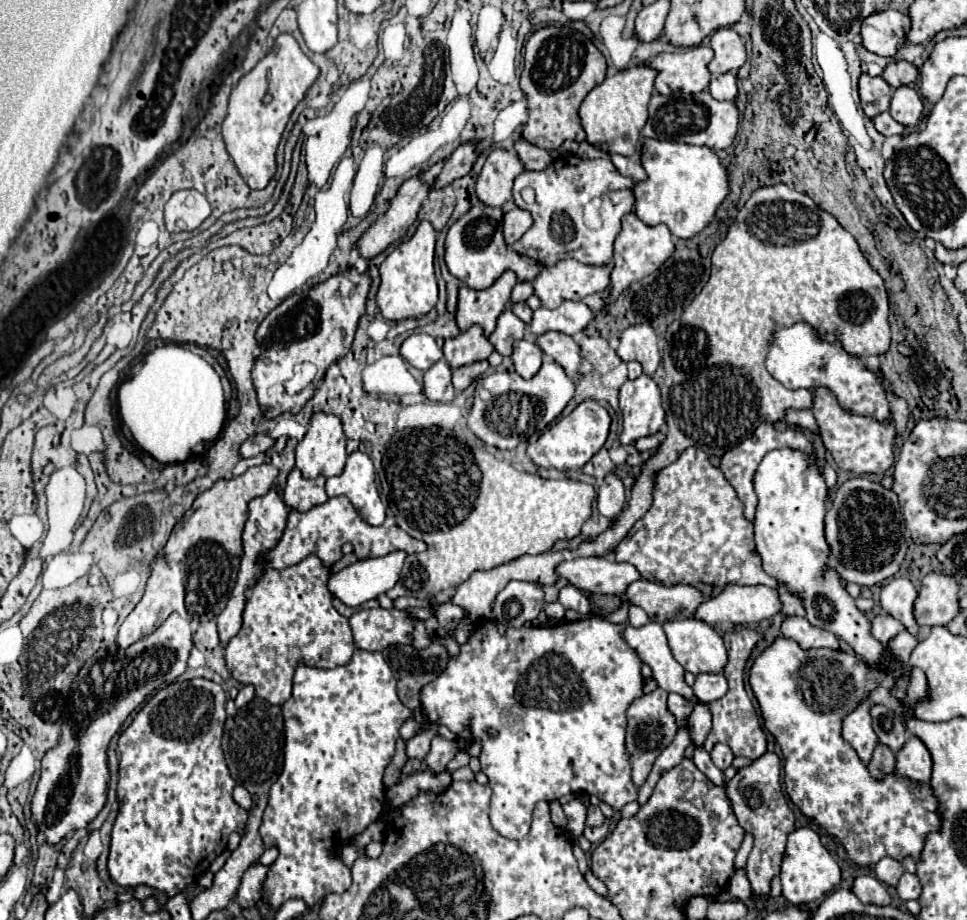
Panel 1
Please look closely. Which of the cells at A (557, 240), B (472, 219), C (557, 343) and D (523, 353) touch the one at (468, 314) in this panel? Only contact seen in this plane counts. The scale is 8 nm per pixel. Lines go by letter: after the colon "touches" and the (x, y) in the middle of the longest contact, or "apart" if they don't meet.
A: apart
B: touches (495, 281)
C: apart
D: apart

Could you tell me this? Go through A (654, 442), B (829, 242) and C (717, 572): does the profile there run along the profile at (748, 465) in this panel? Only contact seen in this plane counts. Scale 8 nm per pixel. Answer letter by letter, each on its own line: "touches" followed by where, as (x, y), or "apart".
A: apart
B: touches (749, 436)
C: touches (736, 493)

